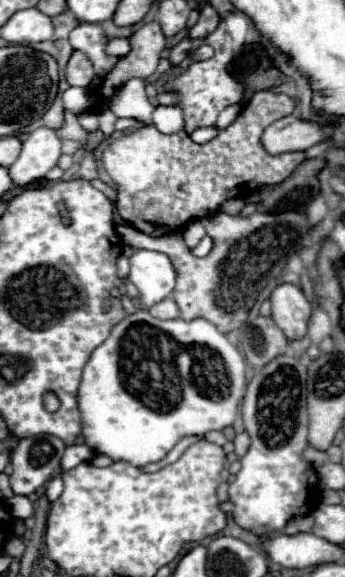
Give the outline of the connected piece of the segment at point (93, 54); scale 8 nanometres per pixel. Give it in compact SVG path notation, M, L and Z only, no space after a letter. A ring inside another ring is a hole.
M81 24L71 32L69 40L75 50L81 50L93 62L95 76L89 88L95 90L101 84L101 78L105 78L105 74L109 74L109 70L113 70L113 66L117 64L117 56L105 54L105 46L107 46L105 32L101 30L99 24Z

